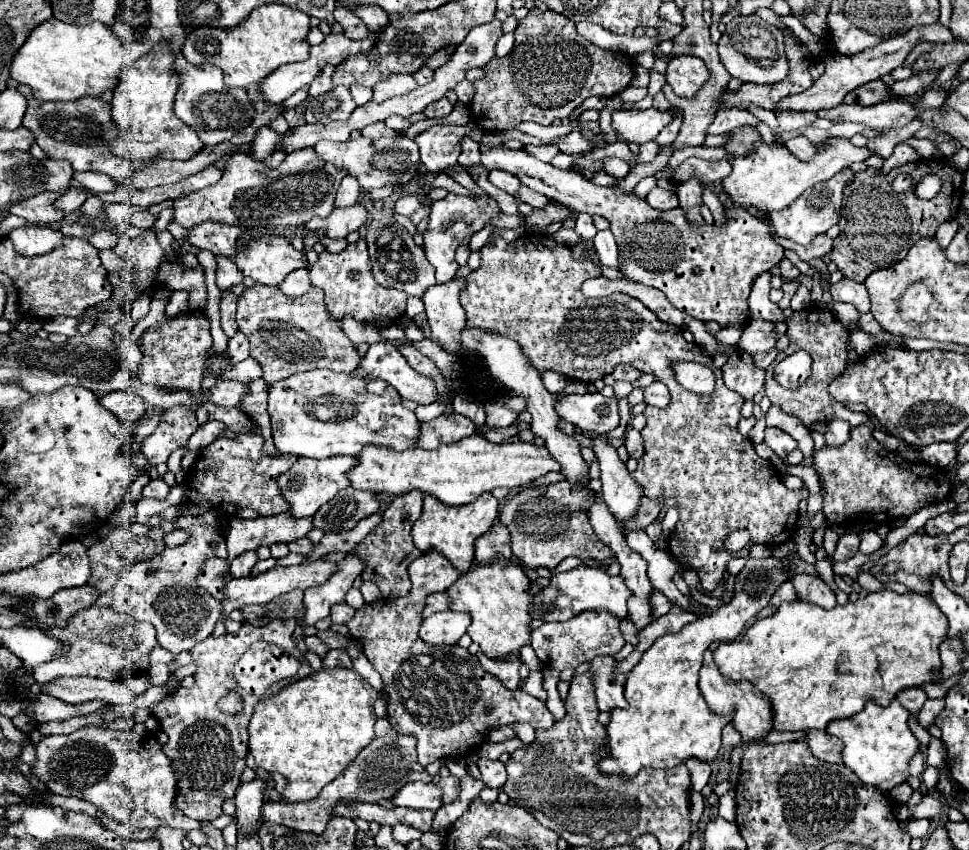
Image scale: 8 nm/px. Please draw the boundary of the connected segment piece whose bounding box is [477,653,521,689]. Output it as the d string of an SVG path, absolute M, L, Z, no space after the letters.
M479 653L477 659L483 665L483 669L489 671L493 677L497 677L507 689L519 687L519 667L521 667L519 657L513 657L513 661L493 661L483 653Z

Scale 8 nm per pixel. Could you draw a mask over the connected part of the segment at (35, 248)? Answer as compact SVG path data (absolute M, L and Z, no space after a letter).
M27 225L13 229L9 233L9 239L15 245L15 251L25 257L35 257L35 255L45 255L55 251L57 247L63 245L63 233L53 231L49 227L39 227L39 225Z

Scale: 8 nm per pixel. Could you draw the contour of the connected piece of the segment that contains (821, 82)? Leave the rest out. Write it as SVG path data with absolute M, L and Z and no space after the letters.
M935 23L935 25L919 25L919 27L913 27L909 29L905 35L897 35L897 37L891 37L887 41L883 41L881 45L875 45L871 49L865 49L857 55L839 55L839 53L833 53L829 55L829 65L825 69L825 73L813 81L813 85L803 91L803 93L797 93L797 95L789 95L785 99L781 99L777 103L777 111L821 111L821 109L833 109L837 105L843 103L845 95L851 93L853 89L869 83L869 81L875 81L887 73L891 73L895 67L899 67L905 57L911 53L911 49L917 45L917 43L923 43L923 41L933 41L933 43L951 43L953 37L951 37L951 31L947 27L943 27L941 23Z

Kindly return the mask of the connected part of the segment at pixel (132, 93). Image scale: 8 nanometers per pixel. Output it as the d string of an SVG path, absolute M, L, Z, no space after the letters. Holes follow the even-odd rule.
M159 43L151 53L131 63L131 67L123 69L111 101L113 121L121 133L117 141L109 143L109 149L113 155L125 157L131 161L149 161L155 157L189 159L203 147L197 132L181 119L177 119L177 115L173 113L177 81L179 79L177 79L177 73L173 71L173 59L167 43ZM157 107L165 107L165 109L157 109ZM157 111L165 111L163 123L159 123L161 113Z

